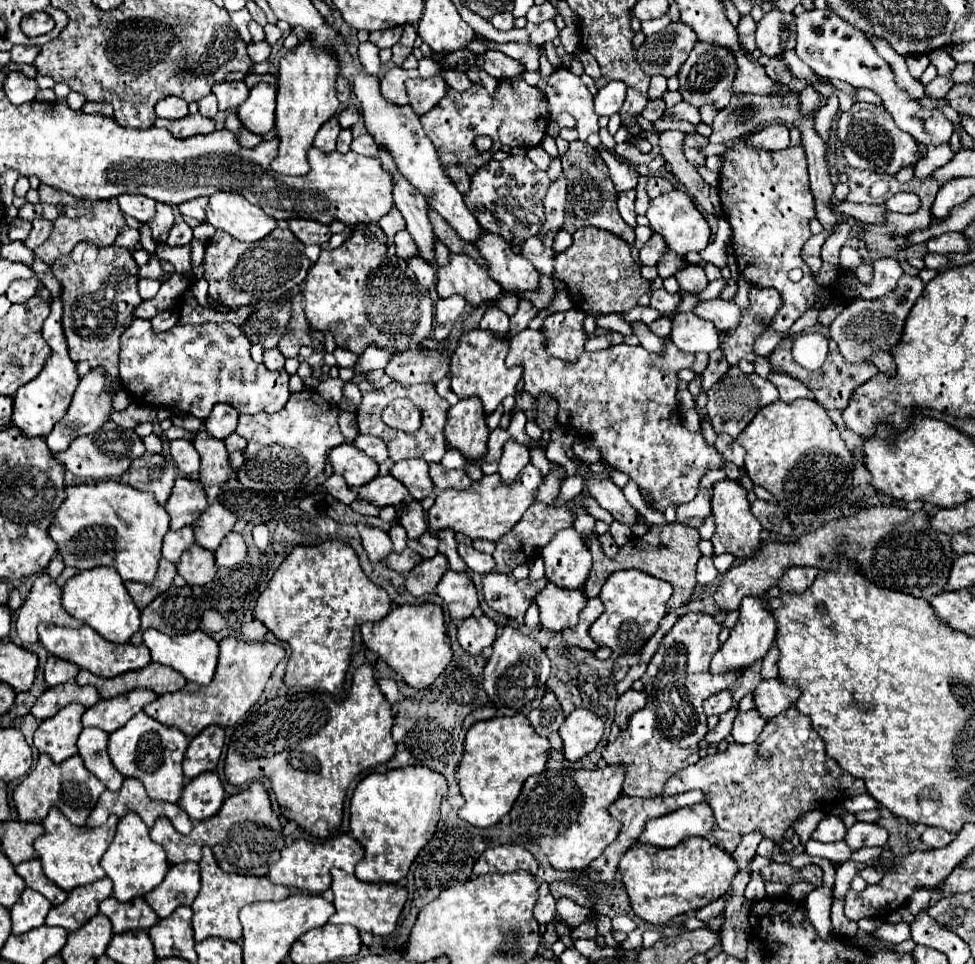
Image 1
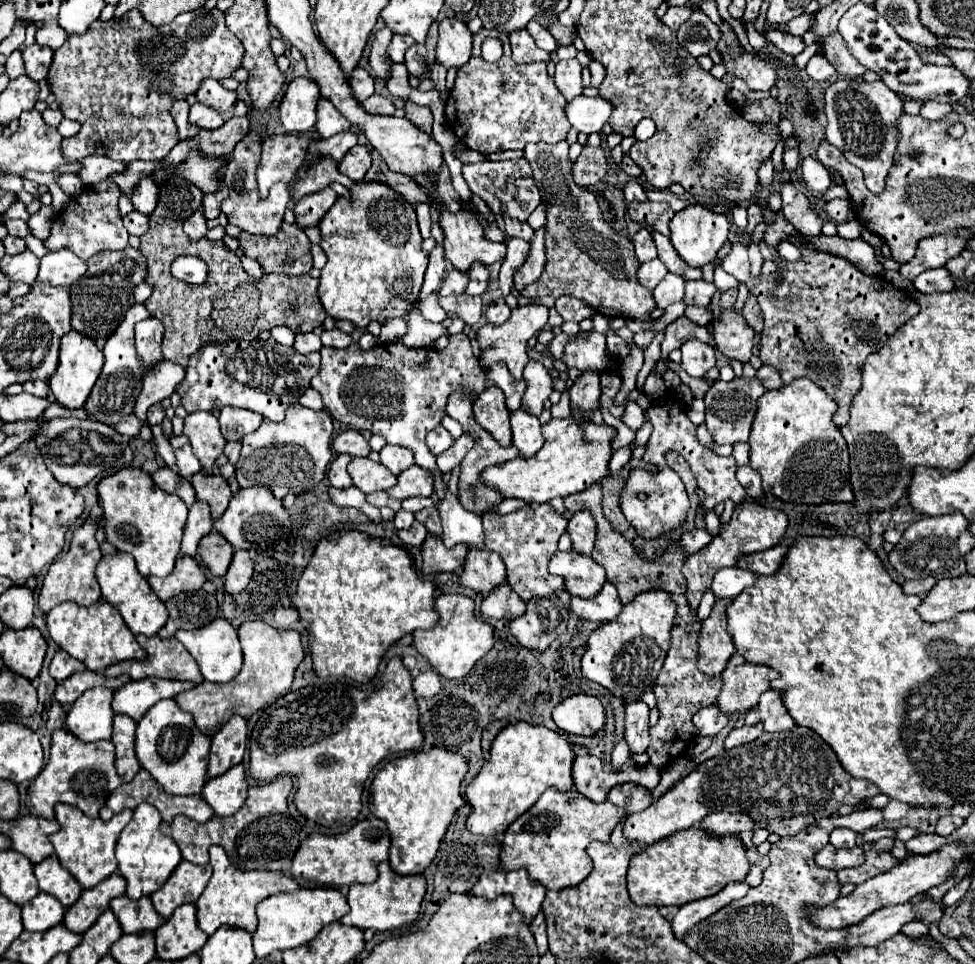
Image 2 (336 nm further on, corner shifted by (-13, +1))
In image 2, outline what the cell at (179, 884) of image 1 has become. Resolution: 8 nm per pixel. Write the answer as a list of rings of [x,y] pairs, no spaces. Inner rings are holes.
[[[182,861],[170,879],[150,895],[156,911],[162,917],[170,917],[176,907],[182,903],[196,903],[208,885],[212,875],[212,865],[194,865],[190,861]]]

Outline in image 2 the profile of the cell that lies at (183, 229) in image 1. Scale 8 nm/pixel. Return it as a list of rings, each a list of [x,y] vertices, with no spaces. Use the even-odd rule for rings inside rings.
[[[200,209],[194,211],[194,213],[184,221],[184,233],[186,233],[190,239],[200,239],[200,237],[206,235],[206,231],[208,231],[206,219],[204,219],[204,215],[200,213]]]

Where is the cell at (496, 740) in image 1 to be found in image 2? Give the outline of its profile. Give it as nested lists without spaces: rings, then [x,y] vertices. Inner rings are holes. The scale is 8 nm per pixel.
[[[524,721],[506,725],[492,743],[490,759],[484,761],[478,775],[466,787],[466,797],[472,805],[466,827],[484,837],[504,833],[508,825],[526,813],[548,787],[556,787],[560,791],[572,789],[572,761],[574,751],[564,735]]]

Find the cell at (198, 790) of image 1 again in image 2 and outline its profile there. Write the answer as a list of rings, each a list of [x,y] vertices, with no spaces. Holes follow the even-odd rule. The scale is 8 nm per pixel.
[[[236,765],[228,769],[228,773],[216,779],[208,779],[202,789],[202,797],[218,817],[228,817],[244,805],[246,789],[248,781],[244,775],[244,767]]]

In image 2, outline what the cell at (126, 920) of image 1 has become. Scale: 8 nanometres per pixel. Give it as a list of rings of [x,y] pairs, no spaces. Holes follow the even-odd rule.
[[[122,895],[112,899],[110,907],[116,913],[124,933],[154,931],[164,923],[164,919],[156,913],[150,897],[140,897],[138,901],[132,901],[126,895]]]

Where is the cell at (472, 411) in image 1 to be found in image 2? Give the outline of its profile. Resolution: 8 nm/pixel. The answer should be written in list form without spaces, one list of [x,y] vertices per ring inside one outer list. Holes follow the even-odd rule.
[[[488,385],[478,397],[476,397],[476,401],[474,401],[474,419],[502,445],[502,447],[508,447],[508,445],[512,445],[510,441],[510,411],[506,409],[506,405],[504,405],[504,393],[502,393],[502,389],[498,389],[496,385]]]

